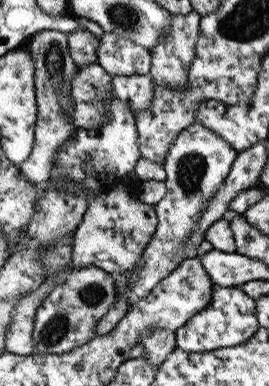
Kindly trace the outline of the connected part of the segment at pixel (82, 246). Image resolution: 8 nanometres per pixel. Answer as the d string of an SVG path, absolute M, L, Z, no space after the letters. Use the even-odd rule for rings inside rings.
M118 183L105 193L97 193L93 199L89 197L87 202L89 207L85 211L84 221L75 231L71 267L99 267L112 275L133 269L155 235L158 226L155 204L149 205L132 197L131 192Z

